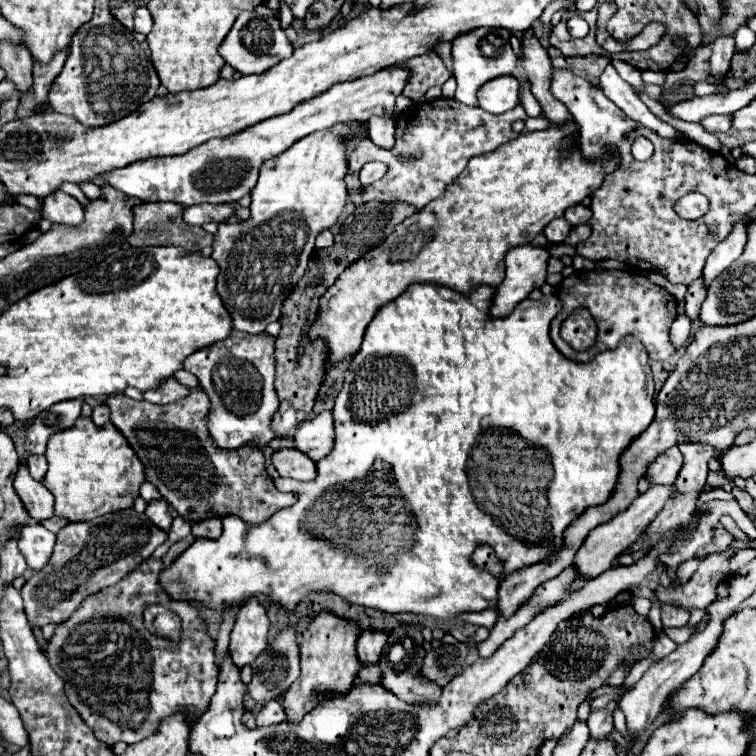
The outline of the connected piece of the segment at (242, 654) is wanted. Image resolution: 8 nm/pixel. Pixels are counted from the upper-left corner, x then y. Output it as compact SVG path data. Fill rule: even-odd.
M256 597L248 599L230 633L230 659L238 669L256 661L268 647L268 615Z

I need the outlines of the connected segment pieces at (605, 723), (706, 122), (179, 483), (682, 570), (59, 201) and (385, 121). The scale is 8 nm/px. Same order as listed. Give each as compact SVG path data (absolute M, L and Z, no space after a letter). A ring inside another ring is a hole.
M608 703L606 709L590 713L586 723L588 723L592 739L608 739L612 727L614 727L614 723L612 723L612 709L614 707L616 707L616 703Z
M708 115L700 121L700 125L710 133L718 133L718 131L728 131L730 121L732 121L730 115Z
M200 385L190 389L184 399L168 405L134 401L126 395L108 397L106 405L110 407L110 421L144 463L146 481L150 481L186 521L196 523L210 517L240 515L244 521L256 525L278 509L296 503L296 495L282 493L274 487L258 445L226 451L212 441L206 429L210 401Z
M691 559L679 565L678 576L680 577L681 585L683 585L684 583L687 583L688 579L690 579L692 574L698 568L699 563L700 563L700 559L698 560Z
M58 189L52 195L48 195L48 199L44 199L42 217L48 219L50 223L76 227L84 221L84 209L72 195L66 195L64 191Z
M372 117L366 123L366 127L368 127L368 137L372 139L372 143L376 143L378 147L384 147L384 149L394 147L396 125L394 125L392 117Z

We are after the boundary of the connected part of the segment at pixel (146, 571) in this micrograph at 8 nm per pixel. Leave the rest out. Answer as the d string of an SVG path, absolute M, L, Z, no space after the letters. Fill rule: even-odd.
M148 557L140 567L128 573L120 583L106 587L100 595L84 599L84 603L64 621L48 643L46 655L52 669L64 679L66 695L72 707L82 715L98 741L114 745L118 741L138 743L156 733L162 719L182 713L188 721L198 719L216 693L218 667L214 665L214 639L206 633L204 621L198 617L194 605L184 601L172 601L158 587L158 575L164 569L160 559ZM150 603L172 607L182 619L182 637L178 643L152 635L142 623L142 609Z

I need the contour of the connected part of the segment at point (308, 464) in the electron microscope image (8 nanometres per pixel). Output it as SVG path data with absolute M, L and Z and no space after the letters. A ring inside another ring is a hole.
M278 449L272 453L270 463L280 477L290 477L296 481L312 481L316 477L314 461L298 449Z

